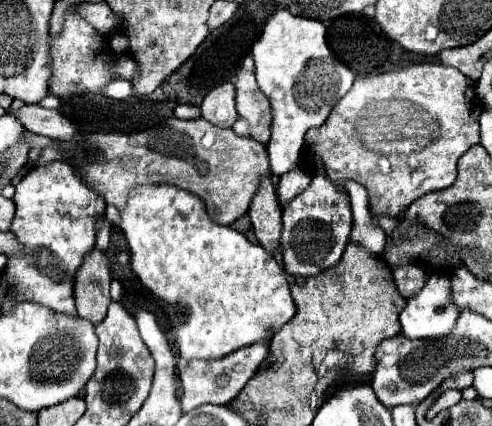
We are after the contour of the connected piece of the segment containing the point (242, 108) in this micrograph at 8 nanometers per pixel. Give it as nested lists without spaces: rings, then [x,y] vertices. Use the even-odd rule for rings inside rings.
[[[241,70],[235,78],[237,88],[237,112],[243,120],[249,122],[251,138],[261,144],[267,144],[271,138],[271,104],[267,96],[259,90],[255,82],[255,74]]]

